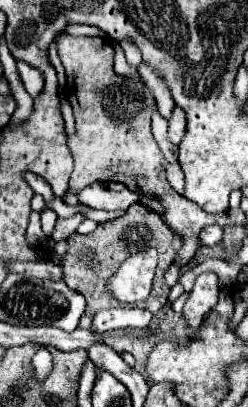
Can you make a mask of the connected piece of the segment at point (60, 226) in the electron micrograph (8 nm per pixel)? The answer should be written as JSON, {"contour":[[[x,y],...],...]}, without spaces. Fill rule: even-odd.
{"contour":[[[77,214],[76,216],[73,216],[68,219],[60,219],[57,220],[56,228],[54,228],[54,232],[52,232],[52,240],[54,242],[60,242],[60,240],[66,240],[68,236],[72,236],[74,232],[77,231],[78,226],[82,223],[84,220],[83,216],[81,214]]]}

